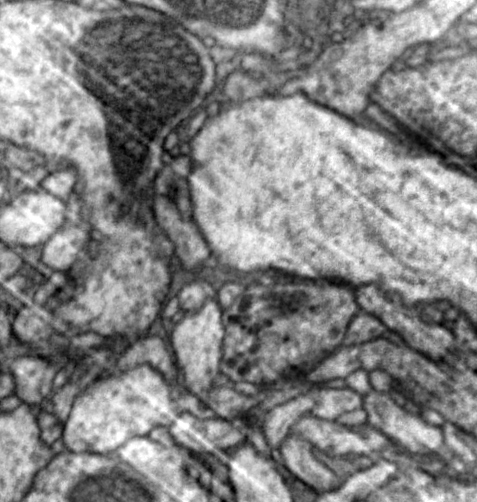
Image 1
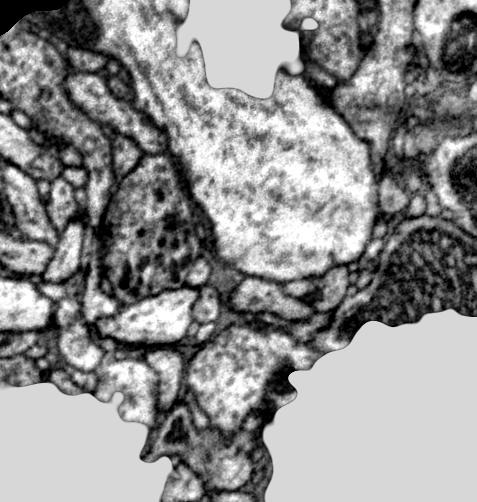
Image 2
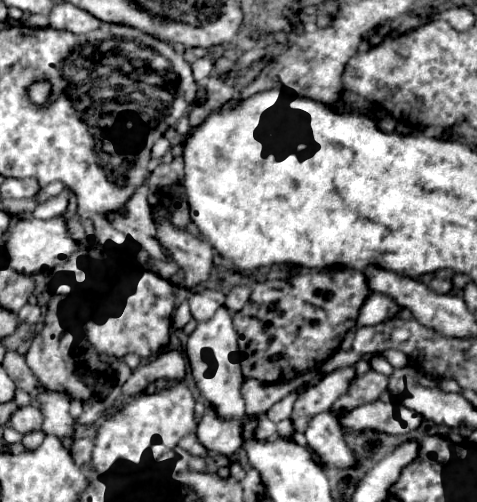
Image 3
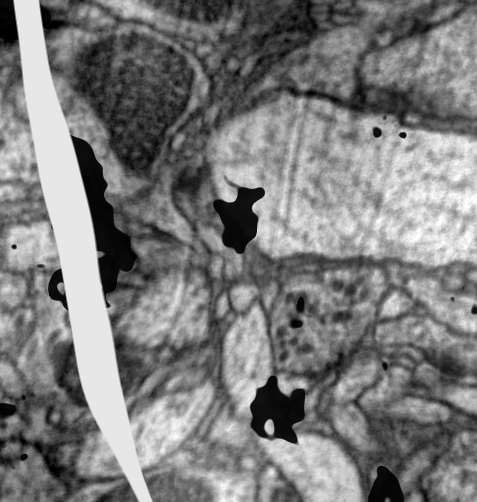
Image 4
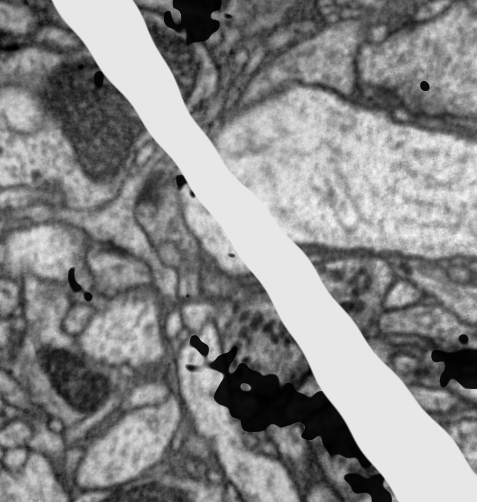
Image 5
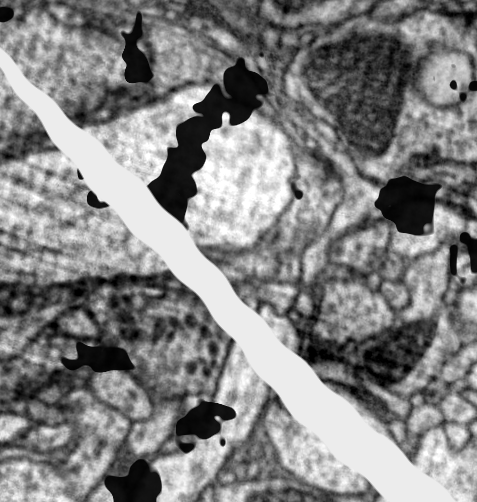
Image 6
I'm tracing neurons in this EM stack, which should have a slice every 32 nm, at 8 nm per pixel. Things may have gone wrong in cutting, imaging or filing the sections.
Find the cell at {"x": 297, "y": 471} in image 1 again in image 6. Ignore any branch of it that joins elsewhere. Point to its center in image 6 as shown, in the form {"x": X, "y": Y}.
{"x": 147, "y": 437}

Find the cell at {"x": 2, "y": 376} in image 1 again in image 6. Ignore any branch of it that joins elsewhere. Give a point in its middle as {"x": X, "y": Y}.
{"x": 454, "y": 410}

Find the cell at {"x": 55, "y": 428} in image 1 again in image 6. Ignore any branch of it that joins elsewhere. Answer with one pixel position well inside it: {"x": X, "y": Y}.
{"x": 397, "y": 430}

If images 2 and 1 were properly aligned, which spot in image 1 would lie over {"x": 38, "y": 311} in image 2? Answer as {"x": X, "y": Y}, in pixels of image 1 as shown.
{"x": 243, "y": 459}

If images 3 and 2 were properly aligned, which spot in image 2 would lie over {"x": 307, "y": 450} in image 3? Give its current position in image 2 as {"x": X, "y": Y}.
{"x": 29, "y": 278}

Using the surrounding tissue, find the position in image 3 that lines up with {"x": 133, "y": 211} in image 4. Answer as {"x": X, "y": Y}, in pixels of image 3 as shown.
{"x": 108, "y": 218}

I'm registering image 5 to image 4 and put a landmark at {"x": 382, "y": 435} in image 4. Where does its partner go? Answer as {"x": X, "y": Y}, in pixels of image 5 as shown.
{"x": 321, "y": 462}

